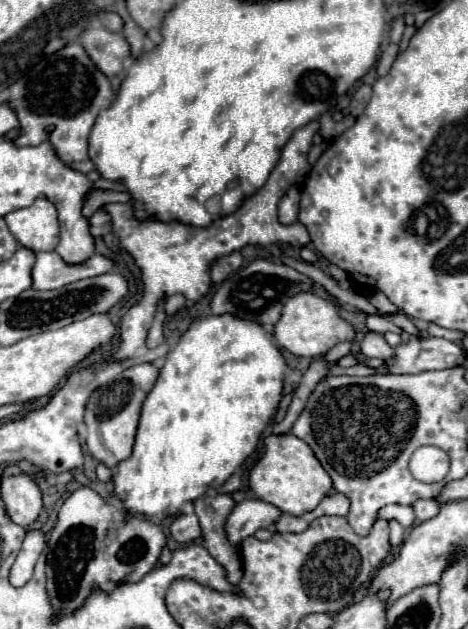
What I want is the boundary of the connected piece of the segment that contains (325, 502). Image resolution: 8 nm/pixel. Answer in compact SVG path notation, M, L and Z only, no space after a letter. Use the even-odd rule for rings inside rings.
M339 492L327 494L315 510L307 512L307 526L309 526L309 522L313 522L315 518L319 518L323 514L339 514L339 516L345 516L347 512L349 512L349 498L345 494L339 494Z

